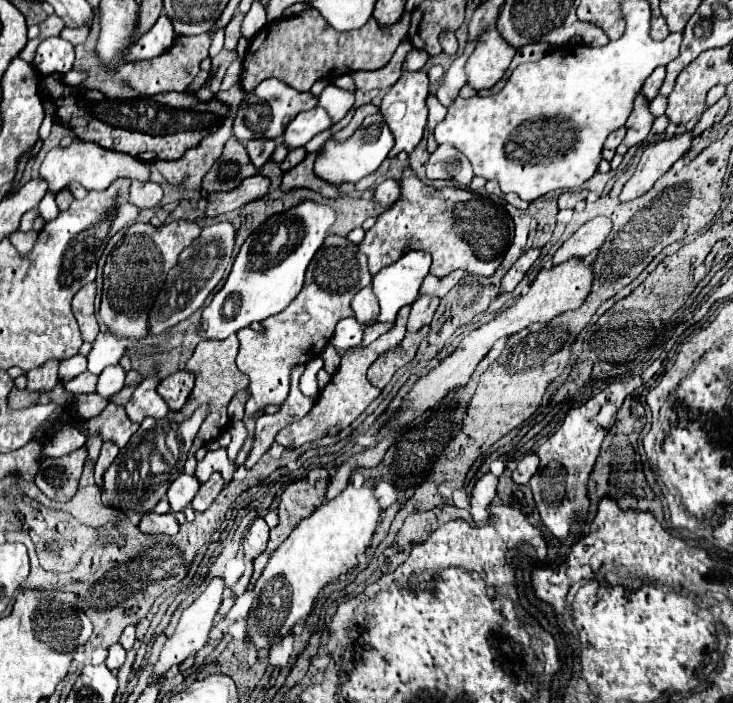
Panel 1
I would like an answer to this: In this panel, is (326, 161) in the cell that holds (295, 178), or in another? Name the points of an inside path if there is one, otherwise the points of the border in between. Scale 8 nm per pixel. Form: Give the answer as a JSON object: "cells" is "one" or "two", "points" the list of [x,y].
{"cells":"two","points":[[317,154],[317,159],[314,163],[316,177],[322,178],[325,182],[340,186],[341,188]]}

